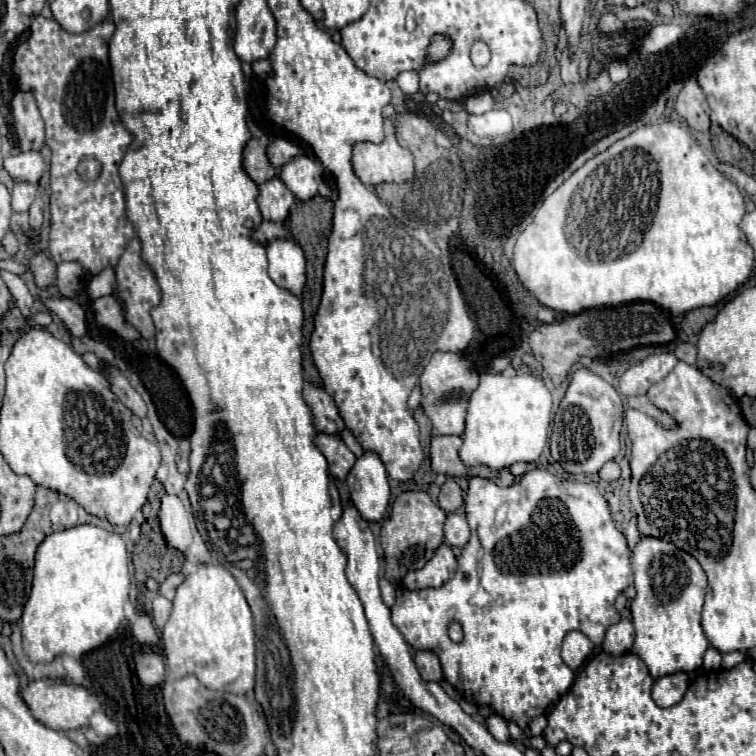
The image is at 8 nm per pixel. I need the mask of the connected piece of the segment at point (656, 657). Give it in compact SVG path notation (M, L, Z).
M641 537L631 555L631 567L637 591L631 601L637 633L631 651L647 665L653 679L697 671L703 665L703 655L709 647L701 629L701 611L707 593L705 571L689 553L653 537Z

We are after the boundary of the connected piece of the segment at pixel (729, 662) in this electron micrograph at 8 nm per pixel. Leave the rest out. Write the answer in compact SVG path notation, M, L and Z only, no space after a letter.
M740 651L724 654L722 657L721 666L723 669L731 669L737 664L745 660L745 654Z

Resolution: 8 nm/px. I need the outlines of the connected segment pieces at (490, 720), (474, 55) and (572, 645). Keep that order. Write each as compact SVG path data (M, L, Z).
M499 715L487 717L487 729L489 729L489 733L491 733L497 741L501 741L501 743L511 741L511 739L509 739L509 731L507 731L507 723L505 723L503 717L499 717Z
M483 41L473 43L473 47L471 47L471 61L473 61L477 67L483 67L485 63L489 63L489 57L491 57L489 47L487 47Z
M571 631L569 635L565 635L563 639L563 647L561 647L561 657L563 661L577 671L579 667L583 667L583 663L587 661L587 657L593 651L593 643L579 631Z

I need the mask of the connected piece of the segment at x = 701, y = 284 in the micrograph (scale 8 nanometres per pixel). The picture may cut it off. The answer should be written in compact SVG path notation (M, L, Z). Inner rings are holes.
M659 123L659 125L645 125L625 139L619 139L615 145L611 145L607 151L599 153L597 157L589 159L579 171L575 171L555 193L550 194L538 204L525 218L522 224L528 224L527 229L519 235L515 243L515 255L513 265L521 279L521 283L543 303L545 307L551 307L555 311L565 311L569 315L579 313L581 309L589 307L605 307L605 305L621 305L631 301L651 301L659 307L671 311L675 317L681 317L687 311L693 311L697 307L705 305L717 305L729 295L737 291L739 285L743 285L753 269L753 249L747 243L745 235L739 229L739 223L745 215L745 201L741 191L735 183L725 179L707 159L695 137L689 129L677 125L677 123Z

